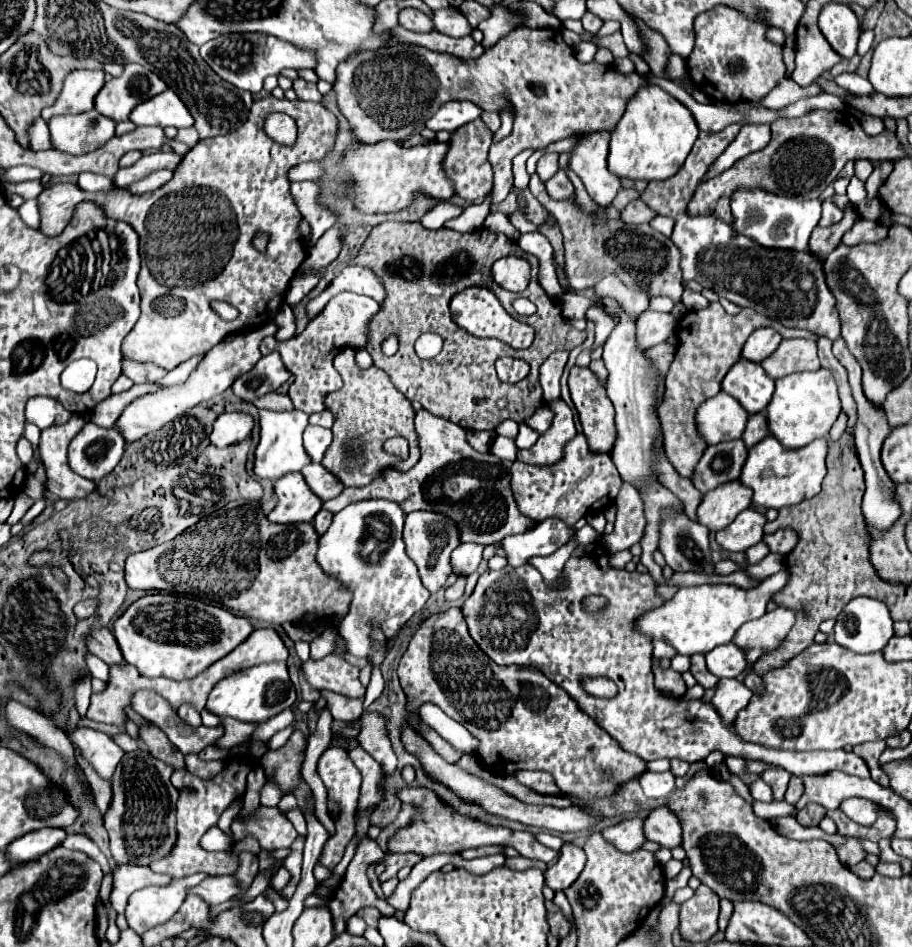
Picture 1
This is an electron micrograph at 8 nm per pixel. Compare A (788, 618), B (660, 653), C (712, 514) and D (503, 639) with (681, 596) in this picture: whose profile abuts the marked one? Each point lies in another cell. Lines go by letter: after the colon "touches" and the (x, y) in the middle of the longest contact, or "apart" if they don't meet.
A: touches (746, 623)
B: touches (667, 643)
C: apart
D: touches (639, 616)

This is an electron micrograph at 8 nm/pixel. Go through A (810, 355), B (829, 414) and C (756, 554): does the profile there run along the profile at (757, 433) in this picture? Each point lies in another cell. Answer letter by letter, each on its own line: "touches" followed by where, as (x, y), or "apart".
A: apart
B: touches (766, 423)
C: apart

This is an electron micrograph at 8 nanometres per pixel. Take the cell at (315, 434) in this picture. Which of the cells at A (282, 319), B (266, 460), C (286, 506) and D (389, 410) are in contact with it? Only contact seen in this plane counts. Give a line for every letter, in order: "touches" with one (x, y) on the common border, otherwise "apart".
A: apart
B: touches (303, 444)
C: apart
D: touches (328, 445)

